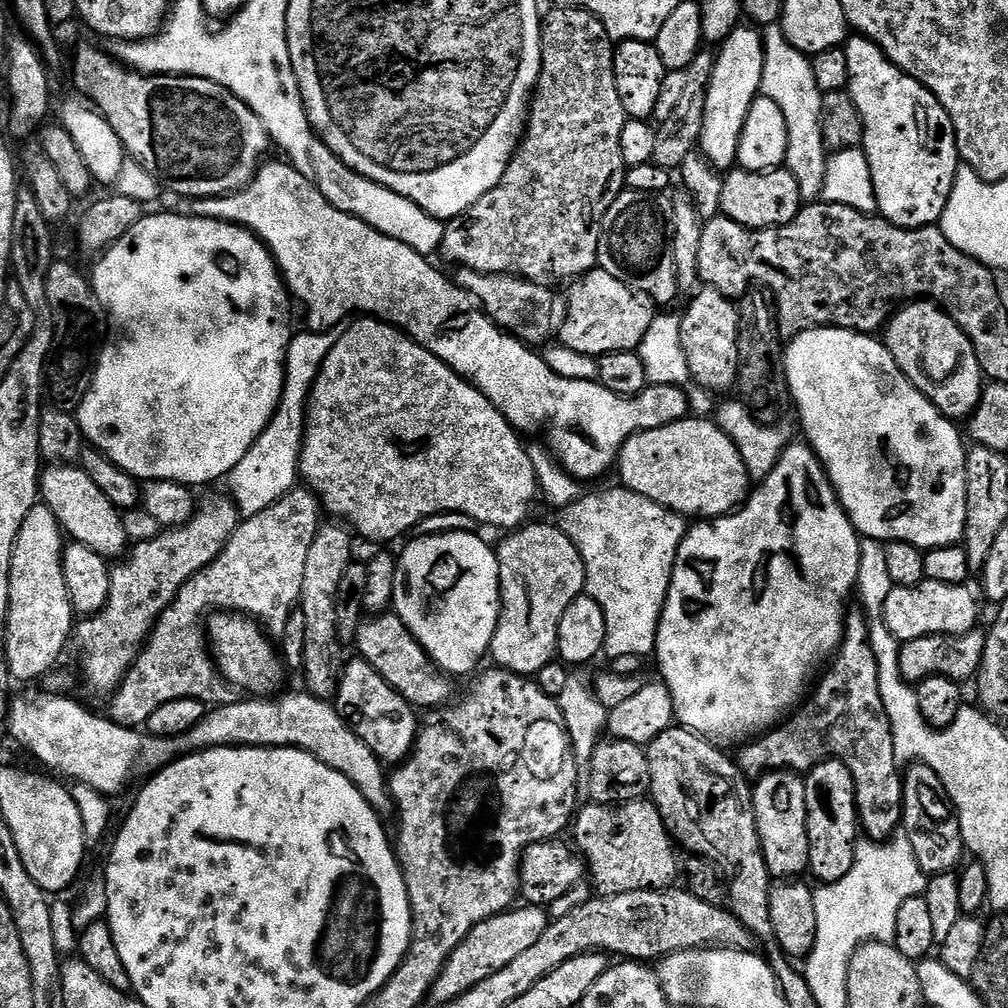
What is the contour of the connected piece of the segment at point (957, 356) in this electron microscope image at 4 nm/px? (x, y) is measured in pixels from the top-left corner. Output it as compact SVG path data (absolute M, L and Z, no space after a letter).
M908 302L895 309L882 332L882 342L906 378L940 413L953 422L969 419L980 404L986 377L980 371L970 338L931 302Z

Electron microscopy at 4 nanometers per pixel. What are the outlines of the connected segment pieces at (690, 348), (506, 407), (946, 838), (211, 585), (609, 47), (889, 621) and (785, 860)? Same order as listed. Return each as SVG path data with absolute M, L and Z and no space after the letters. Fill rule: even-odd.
M704 286L696 294L697 296L689 302L684 316L679 317L682 350L686 354L686 366L690 366L693 381L701 384L707 392L719 394L728 387L731 389L736 383L736 343L740 313L737 305L729 297L722 295L717 288Z
M283 159L271 160L261 163L254 179L241 192L199 198L176 196L168 198L172 200L162 204L162 208L170 214L214 218L249 228L276 259L276 267L280 269L295 303L304 307L304 324L309 333L327 333L328 328L334 327L339 320L347 321L353 314L383 320L385 324L400 329L473 384L517 432L527 434L548 428L546 444L553 457L581 482L596 480L611 468L613 471L620 448L635 432L673 424L689 415L690 398L683 387L654 384L642 389L637 396L619 396L606 390L606 386L596 380L570 380L559 376L539 351L493 324L455 279L447 280L438 269L432 268L433 261L429 257L338 210L326 199L322 190L318 190L316 181L303 176L291 163Z
M912 762L905 768L908 769L903 769L902 772L904 786L902 832L913 846L916 867L928 878L952 872L955 864L959 865L965 859L963 856L966 856L966 849L960 833L960 823L948 798L948 791L942 786L938 774L930 770L930 766Z
M307 486L292 488L278 502L269 504L262 514L254 514L241 519L232 537L226 542L222 554L210 562L170 602L170 606L160 616L159 622L152 627L152 632L144 642L144 647L136 655L124 681L112 693L110 703L112 712L110 718L124 728L139 729L147 725L150 714L158 710L158 706L166 706L166 702L174 702L182 698L201 700L206 706L221 704L235 704L238 699L236 685L229 684L213 660L209 645L206 643L205 633L202 631L202 621L209 614L217 610L239 612L251 616L259 622L264 631L273 637L284 635L286 622L290 622L290 614L297 611L302 594L302 573L306 570L306 554L310 550L310 542L314 542L316 529L322 520L322 509L315 492Z
M559 6L553 7L550 15L543 17L542 20L542 35L540 37L540 53L542 54L542 62L540 63L540 80L536 83L534 95L530 101L530 111L526 117L526 131L520 141L520 147L516 150L516 155L506 166L506 174L502 174L502 178L498 182L498 186L494 186L494 190L490 190L482 198L478 198L478 202L474 202L474 206L470 206L462 215L457 216L455 220L447 221L444 229L444 237L440 243L439 255L445 256L450 263L456 264L460 268L469 268L472 272L485 272L486 274L502 274L506 273L508 276L521 276L524 280L529 280L535 284L541 284L547 288L555 289L556 284L567 285L569 282L575 282L580 277L585 276L587 272L592 271L597 267L596 259L598 258L598 242L600 241L600 223L604 221L606 210L610 210L610 206L620 197L621 192L626 188L626 165L622 158L622 126L626 119L624 115L624 107L622 106L622 98L618 98L618 86L614 78L614 58L612 53L614 51L614 42L608 36L606 26L602 26L602 22L594 14L590 14L585 8L561 8Z
M933 580L913 588L893 587L890 598L884 603L884 625L901 642L934 634L962 636L978 624L976 600L970 589L963 584L939 584Z
M791 770L765 772L755 781L752 805L768 874L773 878L800 878L808 872L810 842L806 830L804 776Z

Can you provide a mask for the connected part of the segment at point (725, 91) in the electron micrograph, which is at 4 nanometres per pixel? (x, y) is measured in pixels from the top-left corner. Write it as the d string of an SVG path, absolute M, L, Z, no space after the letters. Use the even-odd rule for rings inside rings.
M752 26L736 28L730 38L726 38L724 43L719 45L715 57L716 65L706 94L706 118L702 122L698 148L713 168L728 170L736 164L742 126L746 126L746 114L750 114L750 106L760 95L764 37Z

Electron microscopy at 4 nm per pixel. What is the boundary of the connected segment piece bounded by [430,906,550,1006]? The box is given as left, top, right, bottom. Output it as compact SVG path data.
M540 906L520 907L499 912L496 916L478 922L478 926L474 926L470 934L462 938L462 942L451 952L450 958L447 959L443 970L434 982L430 993L431 1002L436 1003L436 1006L454 1002L454 998L478 986L478 982L486 982L490 974L498 974L502 966L510 966L514 958L519 958L525 950L530 950L530 946L534 946L534 942L538 942L538 938L542 938L550 923L549 913Z

